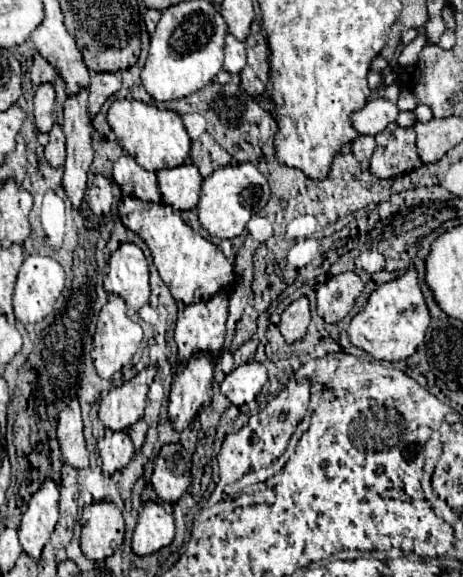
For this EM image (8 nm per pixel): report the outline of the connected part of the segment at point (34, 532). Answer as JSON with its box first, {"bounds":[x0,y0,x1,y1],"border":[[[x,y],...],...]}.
{"bounds":[18,481,58,559],"border":[[[44,481],[28,501],[28,509],[18,527],[18,537],[24,553],[32,559],[40,557],[42,547],[54,531],[58,521],[58,497],[58,485],[54,481]]]}

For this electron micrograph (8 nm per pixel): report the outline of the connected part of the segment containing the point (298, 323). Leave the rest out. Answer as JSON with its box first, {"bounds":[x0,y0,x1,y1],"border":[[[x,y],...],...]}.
{"bounds":[280,297,311,343],"border":[[[300,297],[300,299],[292,301],[284,309],[284,313],[280,317],[280,333],[284,335],[284,339],[288,343],[298,341],[306,335],[308,323],[311,321],[311,313],[310,317],[308,317],[308,313],[310,313],[310,303],[308,303],[306,297]]]}

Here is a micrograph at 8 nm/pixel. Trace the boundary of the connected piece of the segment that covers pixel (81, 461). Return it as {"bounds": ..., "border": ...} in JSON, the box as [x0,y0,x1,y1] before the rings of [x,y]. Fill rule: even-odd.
{"bounds":[58,399,90,469],"border":[[[72,399],[70,405],[58,415],[58,443],[62,457],[68,465],[76,469],[86,469],[90,455],[82,435],[82,417],[78,399]]]}

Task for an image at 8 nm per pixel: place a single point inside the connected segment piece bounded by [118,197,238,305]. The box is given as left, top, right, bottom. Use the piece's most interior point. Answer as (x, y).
(194, 270)

